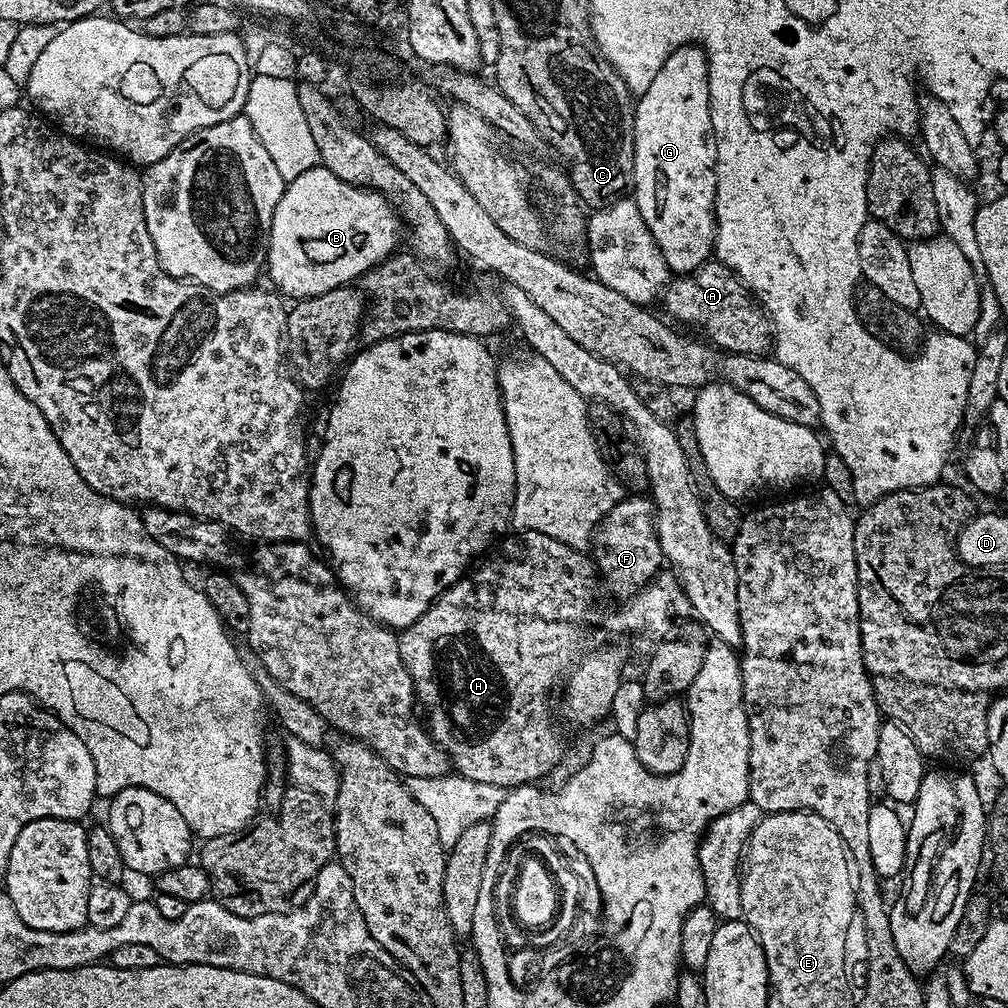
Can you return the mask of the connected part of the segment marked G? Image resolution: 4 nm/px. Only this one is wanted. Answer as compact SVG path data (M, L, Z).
M684 44L654 74L650 90L635 101L634 118L634 199L642 214L642 222L654 234L669 273L695 272L709 263L716 247L716 144L712 138L712 107L708 101L708 58L703 48Z

